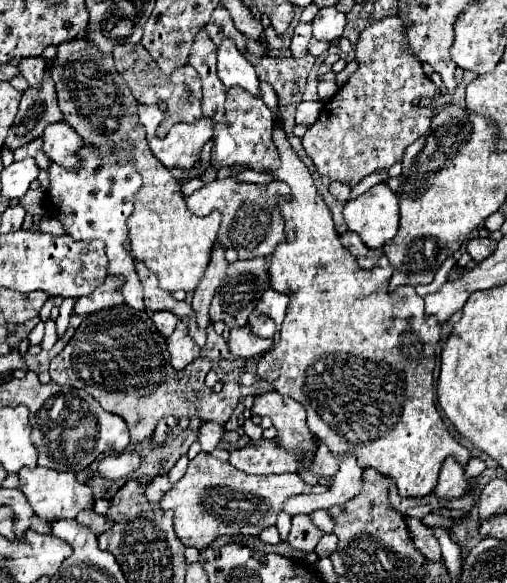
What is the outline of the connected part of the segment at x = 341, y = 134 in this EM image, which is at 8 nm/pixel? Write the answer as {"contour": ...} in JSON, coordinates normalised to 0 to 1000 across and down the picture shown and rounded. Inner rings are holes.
{"contour":[[[763,27],[755,34],[736,34],[708,58],[700,82],[700,103],[708,117],[692,127],[680,148],[669,151],[669,158],[637,178],[629,206],[594,237],[629,302],[645,302],[657,312],[677,312],[696,322],[732,295],[771,288],[779,278],[791,278],[799,254],[846,223],[850,202],[858,199],[862,185],[838,178],[834,172],[862,172],[870,158],[838,130],[830,110],[822,110],[815,96],[807,96],[807,82],[799,82],[799,62],[791,62],[795,41],[799,38],[787,27]]]}

